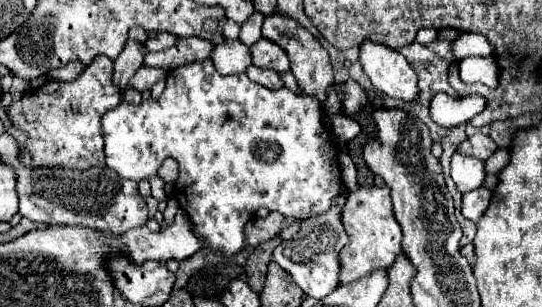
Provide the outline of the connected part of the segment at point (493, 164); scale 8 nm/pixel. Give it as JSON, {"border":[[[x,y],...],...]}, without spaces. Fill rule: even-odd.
{"border":[[[498,149],[492,157],[486,161],[486,173],[498,173],[502,171],[510,161],[510,151],[508,149]]]}

